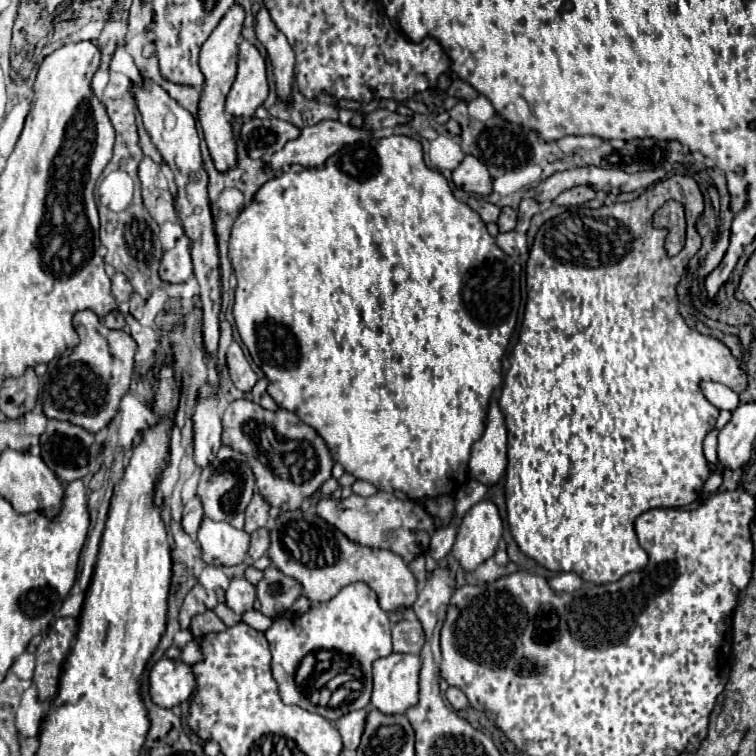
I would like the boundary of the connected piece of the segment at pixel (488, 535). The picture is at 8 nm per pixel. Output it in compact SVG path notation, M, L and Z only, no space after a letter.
M480 501L470 507L458 527L452 555L466 571L474 571L480 563L496 553L502 537L502 519L492 501Z

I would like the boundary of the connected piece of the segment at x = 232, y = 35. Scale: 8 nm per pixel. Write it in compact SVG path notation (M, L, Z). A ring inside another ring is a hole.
M234 5L224 19L218 23L218 27L212 31L212 35L206 39L200 51L200 71L204 75L204 87L200 95L200 105L198 105L198 121L204 129L204 139L208 143L210 155L214 159L214 165L220 173L230 171L238 163L236 155L236 139L234 139L234 127L224 115L224 103L226 95L236 79L236 59L238 59L238 39L244 23L244 9L240 5Z

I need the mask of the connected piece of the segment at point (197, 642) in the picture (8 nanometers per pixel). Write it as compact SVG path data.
M196 637L196 639L192 639L192 641L182 649L180 661L188 663L188 665L196 665L196 663L200 663L202 659L204 659L204 655L202 655L202 637Z

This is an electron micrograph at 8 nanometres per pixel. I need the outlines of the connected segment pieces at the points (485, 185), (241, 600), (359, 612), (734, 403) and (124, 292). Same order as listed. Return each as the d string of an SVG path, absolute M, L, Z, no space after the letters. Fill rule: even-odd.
M472 155L464 157L464 163L456 167L452 173L452 181L456 187L468 191L468 193L478 193L478 195L490 195L492 193L492 177L488 169Z
M234 577L230 581L230 587L226 589L228 607L234 613L242 615L254 607L254 601L256 601L256 587L248 583L244 577Z
M352 583L344 587L336 597L326 603L314 603L308 613L294 615L286 613L280 619L274 619L272 627L264 633L270 651L272 651L272 675L278 683L280 697L288 705L298 705L306 711L314 711L328 721L340 719L344 713L368 707L372 695L372 663L380 657L388 657L392 653L392 623L388 613L380 607L378 595L366 583ZM342 653L352 657L342 671L350 669L350 677L354 677L354 689L350 697L346 697L338 707L320 707L312 705L310 699L318 693L326 683L326 677L334 677L334 661L336 655ZM306 659L312 661L312 667L306 667Z
M702 381L700 389L706 399L719 410L733 411L739 404L739 395L722 383Z
M116 273L112 277L112 295L116 297L118 303L128 303L128 299L132 295L132 285L124 273Z

